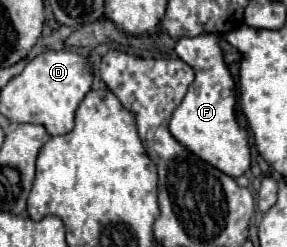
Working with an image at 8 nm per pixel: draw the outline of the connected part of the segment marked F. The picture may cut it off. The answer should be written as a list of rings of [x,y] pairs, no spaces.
[[[204,33],[198,37],[182,37],[176,45],[176,55],[194,67],[196,79],[190,85],[186,97],[176,107],[170,119],[172,137],[192,151],[198,159],[210,163],[230,177],[240,177],[250,169],[250,147],[246,133],[236,123],[236,91],[234,79],[222,59],[222,51],[218,47],[218,39],[214,33]]]

